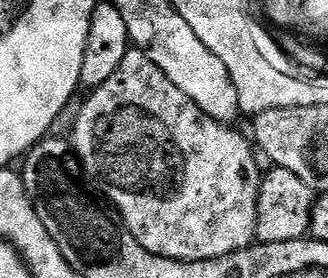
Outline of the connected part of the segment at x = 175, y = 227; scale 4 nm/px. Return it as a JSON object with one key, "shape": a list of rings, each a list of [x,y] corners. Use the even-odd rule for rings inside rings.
{"shape":[[[130,49],[122,58],[118,69],[97,87],[91,88],[88,100],[80,107],[76,115],[76,124],[72,127],[70,142],[75,150],[76,158],[80,160],[83,174],[102,192],[105,199],[116,208],[120,220],[126,229],[150,253],[158,253],[162,257],[170,257],[178,261],[206,261],[214,257],[226,257],[226,253],[234,253],[238,249],[246,249],[257,242],[256,218],[258,217],[258,193],[262,170],[256,164],[257,152],[253,144],[248,143],[235,131],[236,127],[220,123],[213,117],[207,116],[182,90],[178,89],[149,57],[138,50]]]}

